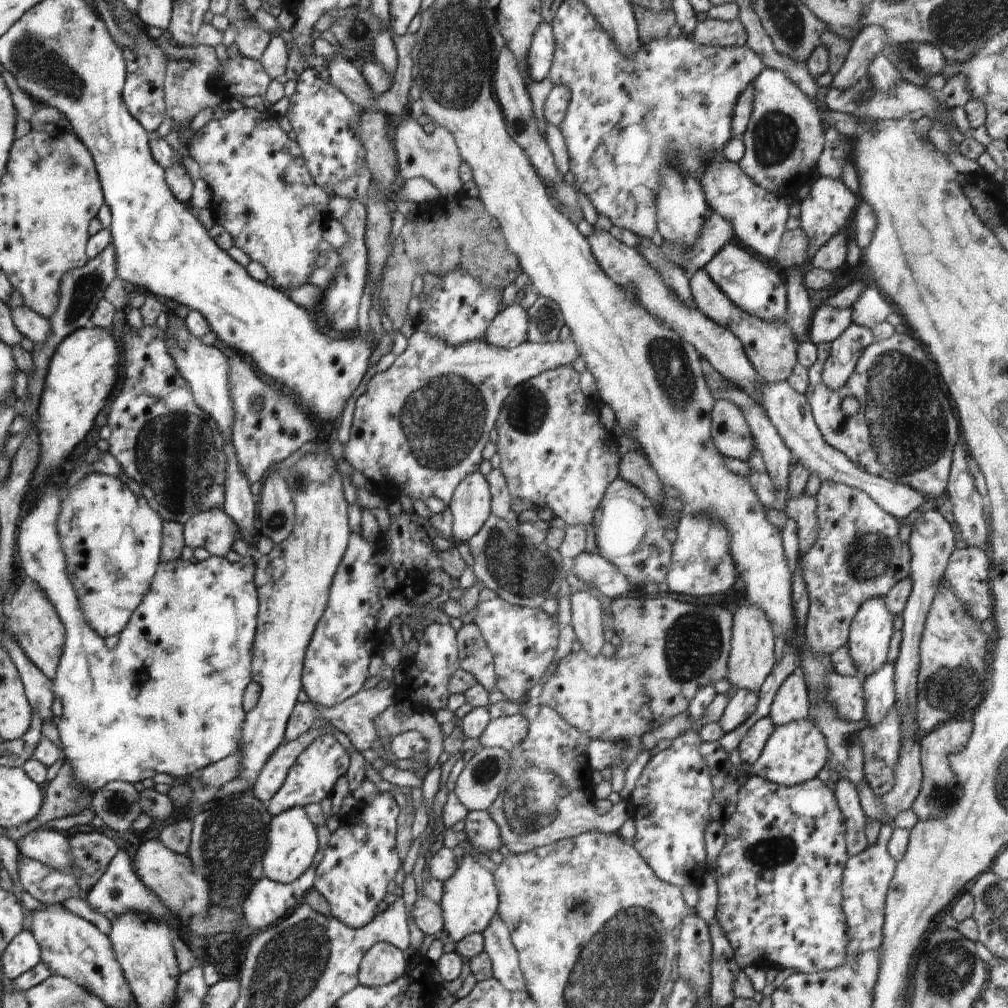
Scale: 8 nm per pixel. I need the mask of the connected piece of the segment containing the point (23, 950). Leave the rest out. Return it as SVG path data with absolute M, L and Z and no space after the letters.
M30 931L20 932L2 953L4 976L10 981L20 978L41 962L41 945Z

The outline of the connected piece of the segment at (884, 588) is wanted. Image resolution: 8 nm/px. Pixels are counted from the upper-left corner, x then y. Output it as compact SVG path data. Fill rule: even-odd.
M823 480L815 495L817 500L817 537L805 552L798 558L799 570L806 583L809 596L809 611L804 625L807 650L817 655L831 655L838 648L847 644L849 626L861 604L868 599L880 599L890 589L910 574L911 550L898 536L898 519L884 512L864 491L854 487Z

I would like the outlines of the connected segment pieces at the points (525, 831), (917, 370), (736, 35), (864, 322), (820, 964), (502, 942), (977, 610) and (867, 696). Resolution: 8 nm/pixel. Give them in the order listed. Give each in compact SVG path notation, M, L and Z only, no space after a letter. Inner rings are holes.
M537 705L536 716L529 722L527 736L509 751L512 764L506 780L502 784L500 795L490 808L488 814L499 828L501 844L514 853L525 853L535 848L554 844L560 840L578 836L578 834L598 830L593 790L595 785L591 776L593 770L586 753L588 742L594 738L584 736L578 728L570 726L562 716L548 706Z
M910 332L894 333L890 338L874 341L862 351L850 378L838 390L830 390L821 379L821 370L830 354L830 345L831 343L816 345L817 360L807 368L809 385L803 394L824 440L870 474L912 487L921 492L926 500L940 496L948 484L954 447L962 437L937 364L924 354L922 343ZM846 396L854 396L859 402L858 412L852 416L844 416L840 409Z
M708 17L702 22L697 22L690 38L699 45L733 47L746 44L746 37L747 32L739 19L723 21Z
M866 287L852 304L852 323L871 329L896 311L893 304L878 288Z
M749 776L739 788L734 812L722 826L726 842L711 869L718 886L715 919L733 948L738 966L776 966L792 968L796 973L838 968L849 941L841 884L850 856L844 841L845 818L833 790L818 777L787 787Z
M496 913L490 924L481 932L484 936L484 951L490 957L493 977L502 984L506 990L527 990L526 981L518 952L512 944L510 932L506 924Z
M956 546L950 555L942 583L954 591L954 594L966 605L967 611L980 622L993 618L994 599L990 586L989 568L991 559L988 552L976 547Z
M887 661L873 675L864 678L863 697L868 727L878 726L896 702L895 663Z

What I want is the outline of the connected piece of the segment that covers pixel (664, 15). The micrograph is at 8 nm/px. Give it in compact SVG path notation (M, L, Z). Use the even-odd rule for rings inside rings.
M631 4L642 44L668 36L668 30L675 24L675 14L671 8L660 13L653 13L638 5Z

